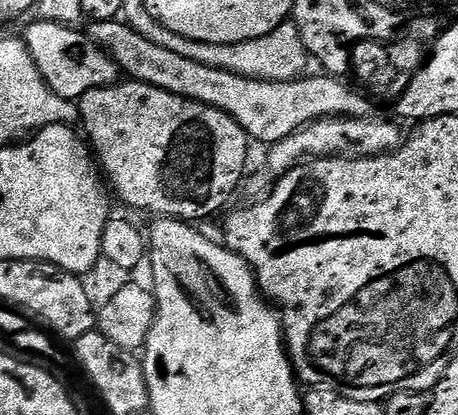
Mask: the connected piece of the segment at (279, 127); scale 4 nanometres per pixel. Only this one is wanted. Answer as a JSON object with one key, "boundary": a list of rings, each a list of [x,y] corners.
{"boundary":[[[123,19],[94,20],[86,28],[86,34],[104,49],[127,77],[166,90],[194,102],[202,102],[211,108],[222,110],[246,130],[249,141],[256,140],[263,146],[282,142],[299,128],[313,124],[315,120],[326,120],[334,116],[371,117],[372,104],[360,92],[355,92],[343,79],[319,74],[305,75],[294,80],[255,80],[230,70],[211,68],[202,62],[182,58],[175,47],[166,48],[147,40],[136,28],[123,24]]]}

